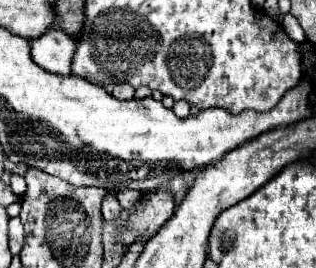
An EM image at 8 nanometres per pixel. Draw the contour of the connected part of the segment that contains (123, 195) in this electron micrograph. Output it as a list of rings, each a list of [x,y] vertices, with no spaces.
[[[124,189],[124,191],[116,193],[116,199],[118,199],[118,203],[120,203],[120,207],[122,207],[122,209],[130,211],[130,209],[134,209],[134,207],[138,205],[138,201],[140,201],[140,199],[144,199],[144,191]]]

